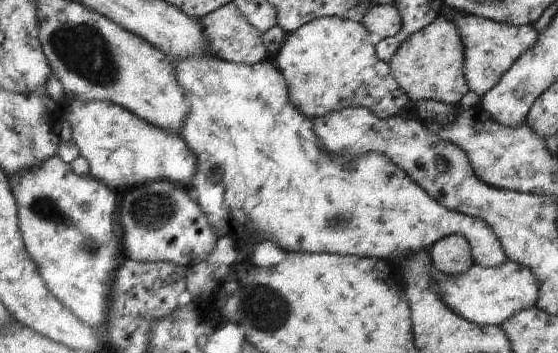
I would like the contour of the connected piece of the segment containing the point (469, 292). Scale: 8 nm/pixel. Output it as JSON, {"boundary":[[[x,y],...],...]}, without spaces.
{"boundary":[[[509,260],[494,267],[470,265],[467,273],[454,277],[436,271],[430,264],[430,281],[434,281],[434,291],[452,313],[478,327],[500,326],[510,315],[534,307],[538,299],[538,279],[534,273]]]}

